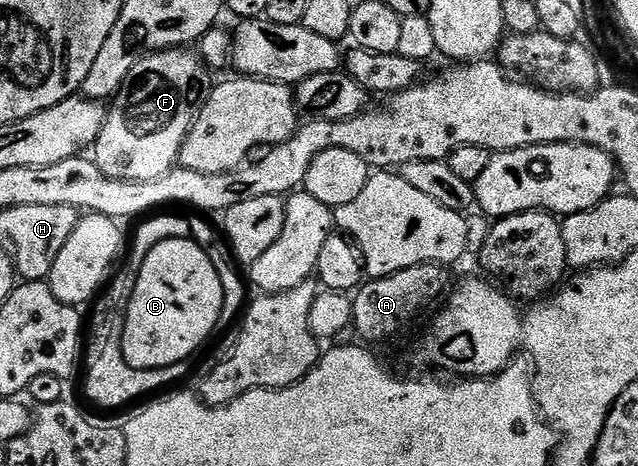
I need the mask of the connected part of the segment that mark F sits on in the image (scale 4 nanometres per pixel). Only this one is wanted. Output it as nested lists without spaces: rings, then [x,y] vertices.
[[[187,46],[166,48],[163,52],[154,52],[138,60],[133,70],[129,70],[129,78],[125,78],[123,87],[110,101],[103,129],[93,145],[93,159],[101,174],[133,182],[153,182],[169,174],[178,165],[181,146],[209,98],[213,87],[210,75],[212,73],[203,63],[202,56]]]

